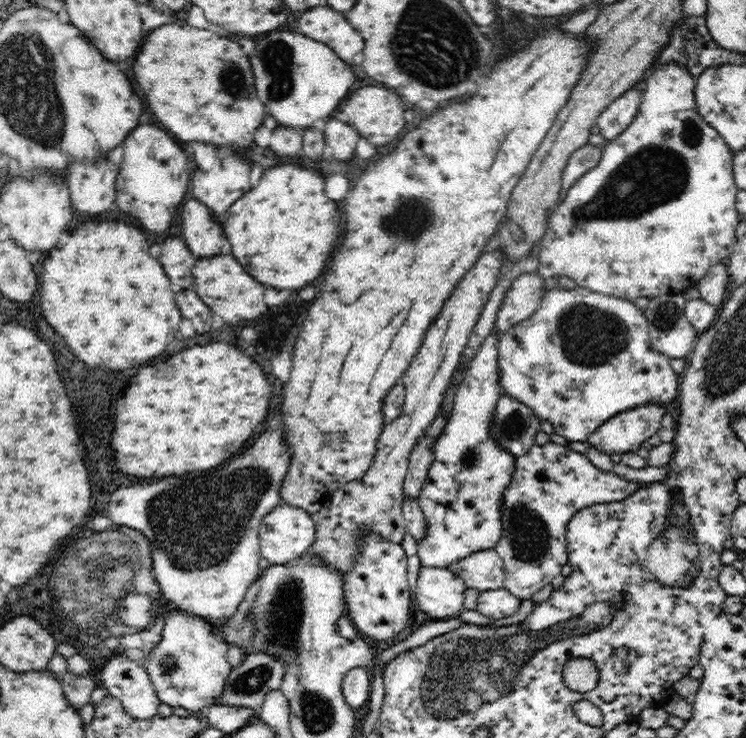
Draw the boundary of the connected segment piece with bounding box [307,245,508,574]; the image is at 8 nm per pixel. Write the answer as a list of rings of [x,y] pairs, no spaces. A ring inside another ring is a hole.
[[[489,245],[478,256],[474,266],[471,266],[456,284],[445,305],[439,310],[438,316],[426,329],[418,352],[402,375],[406,402],[400,418],[392,424],[384,425],[377,440],[372,468],[360,480],[348,482],[335,490],[330,500],[316,513],[315,541],[307,552],[310,555],[322,555],[339,574],[344,574],[344,571],[351,567],[351,558],[357,549],[357,534],[364,529],[374,529],[382,537],[400,545],[404,542],[406,534],[409,534],[401,511],[401,502],[410,451],[415,440],[418,440],[442,405],[445,392],[453,378],[452,373],[460,362],[478,316],[503,274],[502,268],[506,265],[506,258],[508,255],[502,247]]]

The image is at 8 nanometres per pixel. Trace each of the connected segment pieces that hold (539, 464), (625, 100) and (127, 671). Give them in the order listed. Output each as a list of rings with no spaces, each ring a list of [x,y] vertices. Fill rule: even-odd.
[[[553,442],[544,446],[534,444],[528,454],[517,458],[512,484],[506,488],[504,496],[504,534],[494,548],[502,557],[506,569],[503,588],[510,592],[512,597],[524,601],[532,599],[542,588],[551,585],[552,580],[561,574],[562,566],[568,562],[565,529],[574,514],[598,503],[621,501],[640,485],[642,484],[628,483],[614,472],[602,472],[586,455],[572,451],[566,445]]]
[[[639,83],[600,114],[595,124],[598,125],[600,136],[607,141],[605,144],[617,140],[622,134],[625,134],[628,126],[639,114],[639,100],[642,95],[643,84]]]
[[[119,655],[104,665],[99,677],[101,686],[120,699],[133,718],[146,720],[158,713],[162,701],[141,662]]]

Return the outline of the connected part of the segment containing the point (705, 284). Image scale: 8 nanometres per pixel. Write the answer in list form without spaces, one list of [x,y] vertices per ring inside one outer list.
[[[725,262],[711,266],[702,277],[702,280],[695,283],[701,294],[701,298],[716,307],[721,307],[722,302],[728,296],[728,283],[730,275],[728,274],[727,264]]]

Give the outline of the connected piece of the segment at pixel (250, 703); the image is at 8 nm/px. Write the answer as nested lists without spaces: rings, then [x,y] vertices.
[[[262,653],[246,656],[240,665],[232,667],[221,691],[213,698],[218,706],[241,706],[258,713],[264,698],[280,688],[282,663]]]

